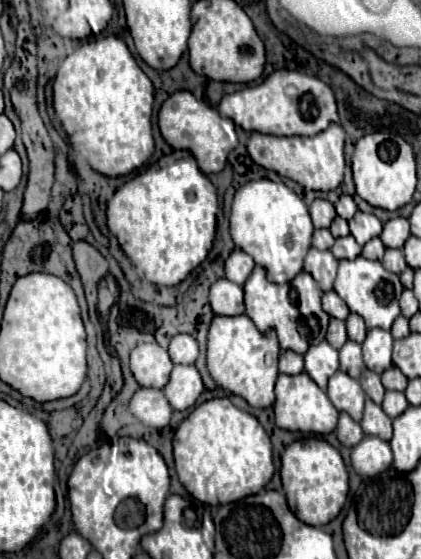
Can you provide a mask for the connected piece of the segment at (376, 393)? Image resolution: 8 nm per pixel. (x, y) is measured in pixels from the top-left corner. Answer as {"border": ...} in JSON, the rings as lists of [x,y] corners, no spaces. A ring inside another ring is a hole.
{"border":[[[363,369],[363,377],[359,377],[359,383],[363,387],[363,391],[377,403],[381,405],[383,395],[385,395],[385,387],[381,383],[381,377],[377,373],[371,373],[369,369]]]}

